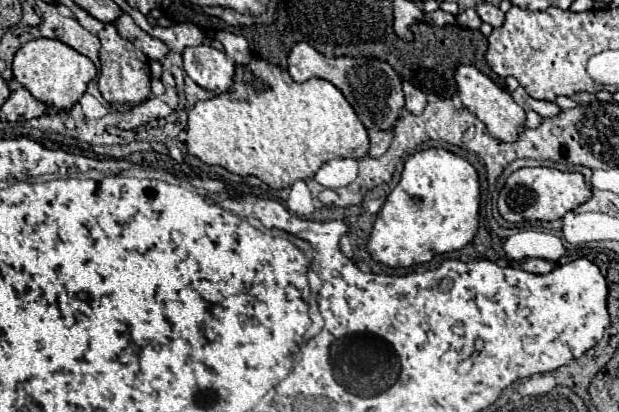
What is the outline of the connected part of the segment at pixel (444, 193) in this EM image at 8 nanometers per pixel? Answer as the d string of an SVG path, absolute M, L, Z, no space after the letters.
M426 149L408 157L396 189L388 195L368 237L368 253L388 267L412 267L438 253L462 249L478 231L480 183L476 169L446 149Z

